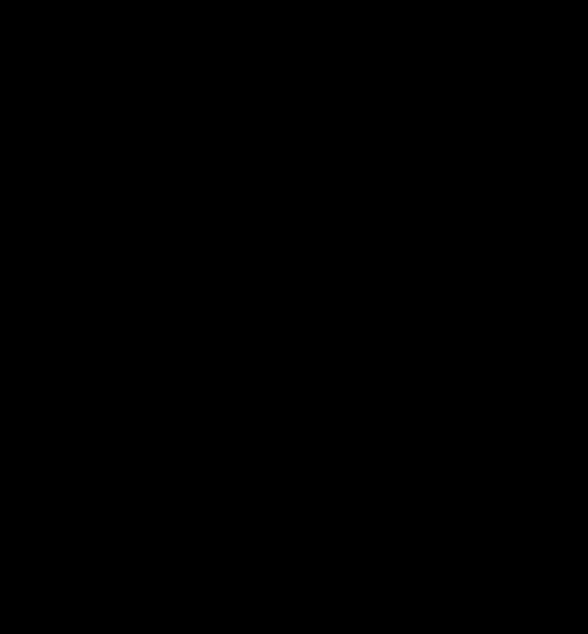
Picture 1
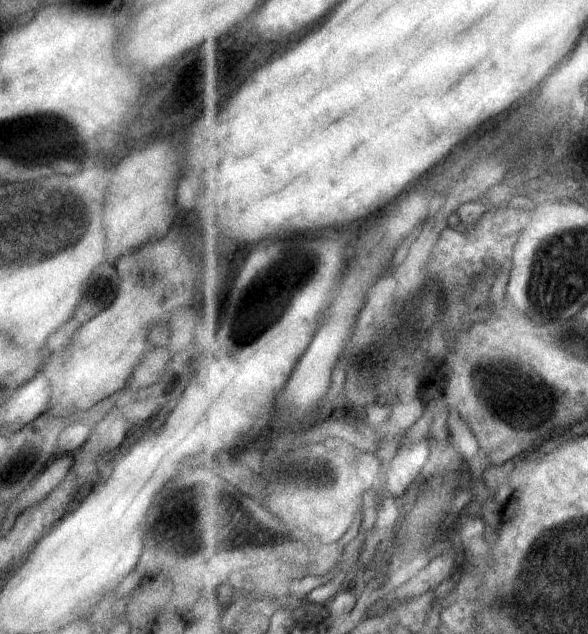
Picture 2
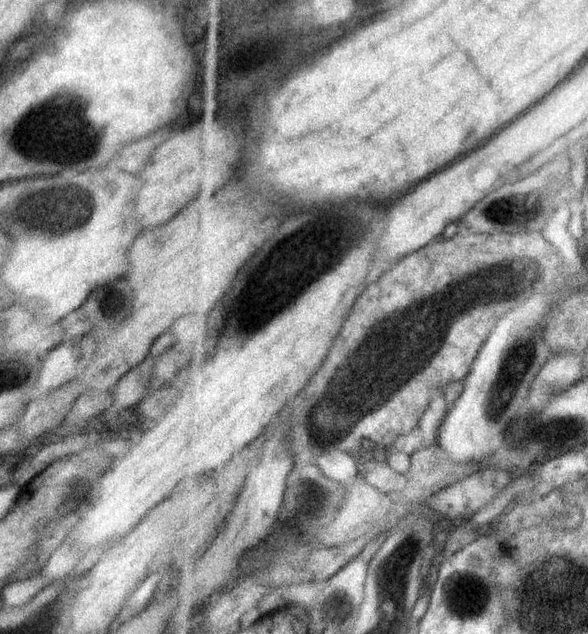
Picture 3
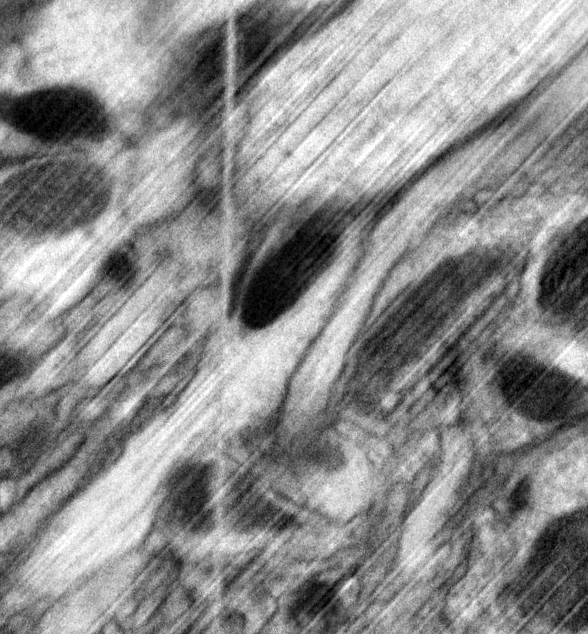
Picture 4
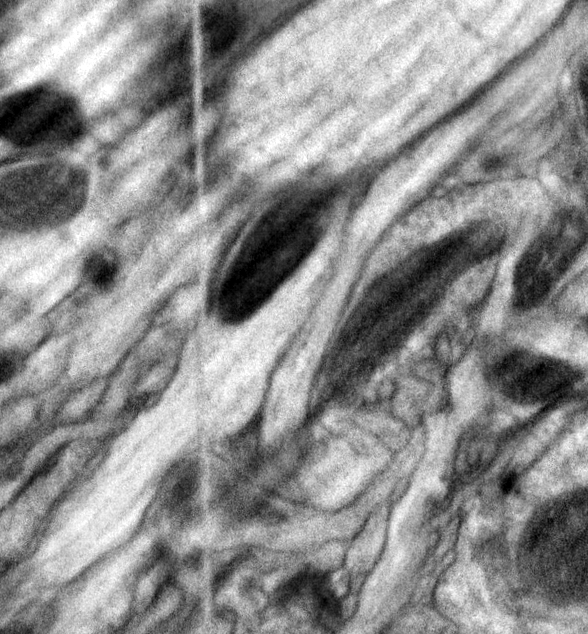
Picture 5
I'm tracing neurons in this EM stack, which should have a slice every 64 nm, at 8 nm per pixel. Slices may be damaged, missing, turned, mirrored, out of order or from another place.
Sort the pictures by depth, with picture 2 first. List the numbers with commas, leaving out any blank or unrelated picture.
2, 4, 5, 3

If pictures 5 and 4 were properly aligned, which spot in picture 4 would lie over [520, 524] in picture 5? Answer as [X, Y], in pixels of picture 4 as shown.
[532, 540]

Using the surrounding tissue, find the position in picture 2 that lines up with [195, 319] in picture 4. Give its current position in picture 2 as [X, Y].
[181, 339]

